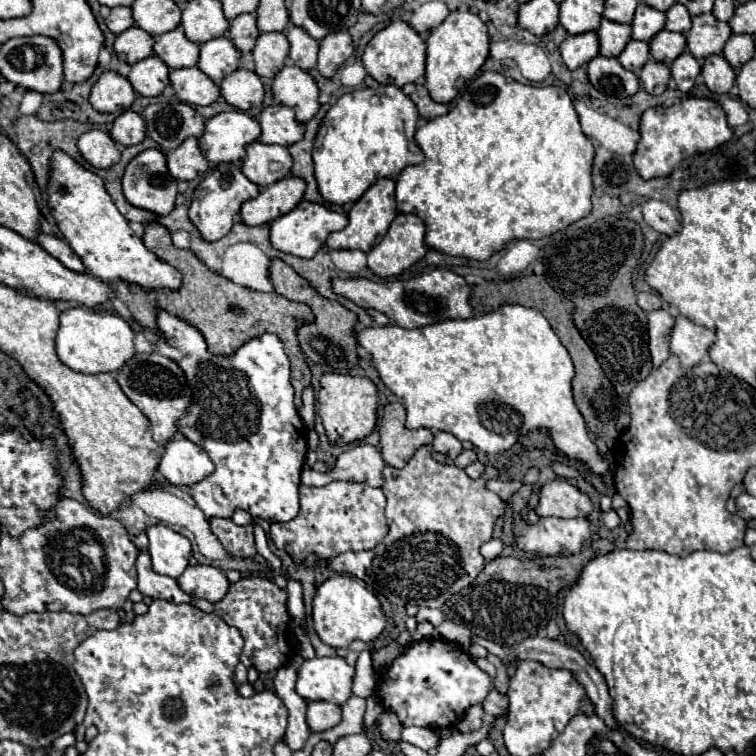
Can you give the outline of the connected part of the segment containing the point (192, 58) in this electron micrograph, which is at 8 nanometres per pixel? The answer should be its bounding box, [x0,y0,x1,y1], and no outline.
[154,27,200,67]

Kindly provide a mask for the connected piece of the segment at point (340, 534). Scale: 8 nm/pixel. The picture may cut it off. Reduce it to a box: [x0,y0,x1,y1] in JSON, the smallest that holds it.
[270,481,386,567]

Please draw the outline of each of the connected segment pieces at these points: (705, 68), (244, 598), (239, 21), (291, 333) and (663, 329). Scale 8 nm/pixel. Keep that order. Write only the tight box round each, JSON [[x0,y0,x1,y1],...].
[[702,55,736,93],[214,575,294,673],[228,13,260,53],[116,221,314,409],[648,309,674,369]]

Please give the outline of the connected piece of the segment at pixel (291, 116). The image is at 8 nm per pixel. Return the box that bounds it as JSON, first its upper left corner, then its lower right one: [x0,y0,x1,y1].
[258,105,304,147]

